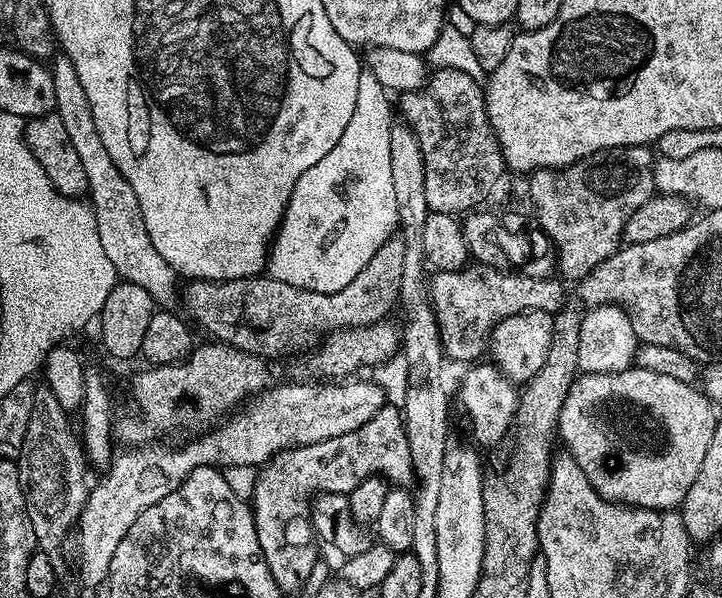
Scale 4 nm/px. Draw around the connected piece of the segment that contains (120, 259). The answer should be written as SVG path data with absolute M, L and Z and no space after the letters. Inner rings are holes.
M60 54L51 61L50 67L56 99L54 112L62 118L66 131L70 134L70 142L82 161L82 170L86 170L86 196L96 214L98 238L106 250L106 258L110 258L121 281L142 286L142 290L146 290L146 294L150 294L150 298L161 309L175 309L175 304L178 304L178 274L170 266L170 262L166 262L166 258L162 258L162 254L154 250L154 242L150 242L146 222L142 219L142 206L138 206L138 194L134 194L134 186L130 186L130 182L122 178L122 170L114 166L114 158L110 158L110 153L98 134L98 126L94 126L94 113L90 110L86 89L78 78L78 70L74 70L74 62L70 62L68 56Z

